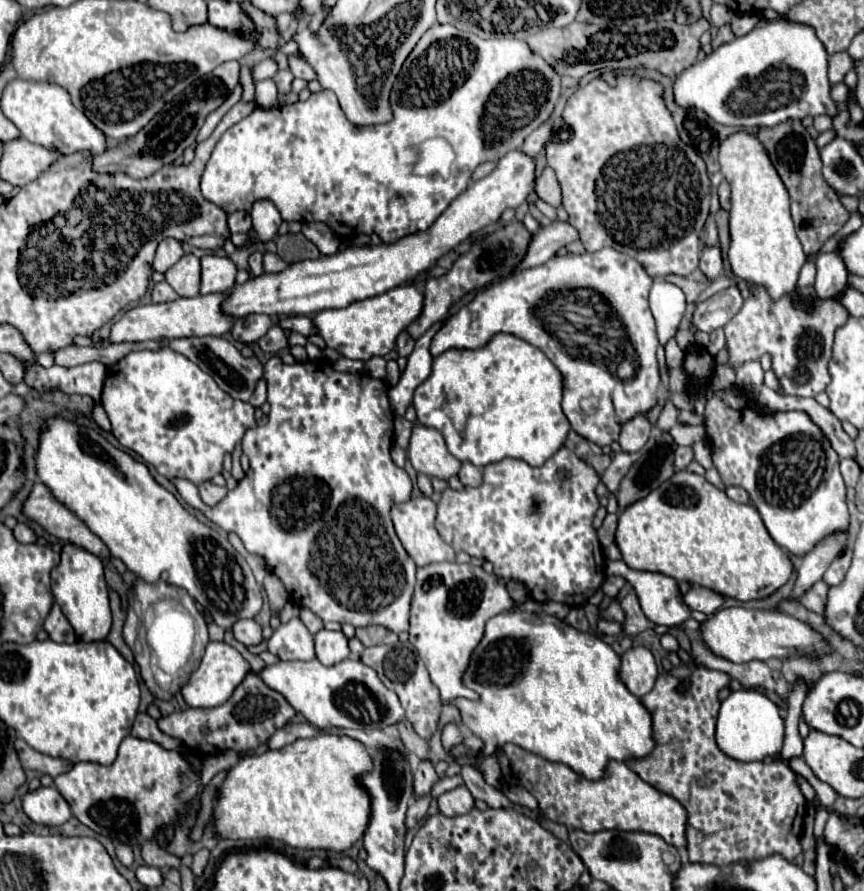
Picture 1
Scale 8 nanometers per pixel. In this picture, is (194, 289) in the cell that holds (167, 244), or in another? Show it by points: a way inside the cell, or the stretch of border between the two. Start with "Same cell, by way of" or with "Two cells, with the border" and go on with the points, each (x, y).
Two cells, with the border (164, 274), (166, 271), (168, 271), (168, 269), (170, 269), (170, 267), (172, 267), (172, 265), (175, 265), (185, 254)

